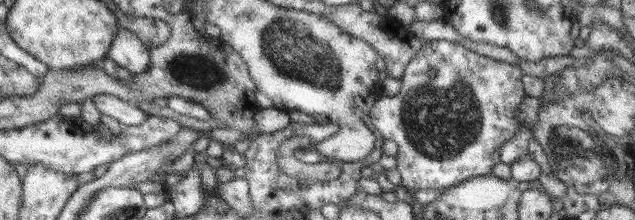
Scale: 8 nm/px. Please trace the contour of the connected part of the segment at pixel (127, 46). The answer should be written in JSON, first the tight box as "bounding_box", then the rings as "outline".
{"bounding_box":[108,27,150,75],"outline":[[[120,27],[108,57],[131,74],[139,75],[148,71],[150,50],[131,31]]]}

